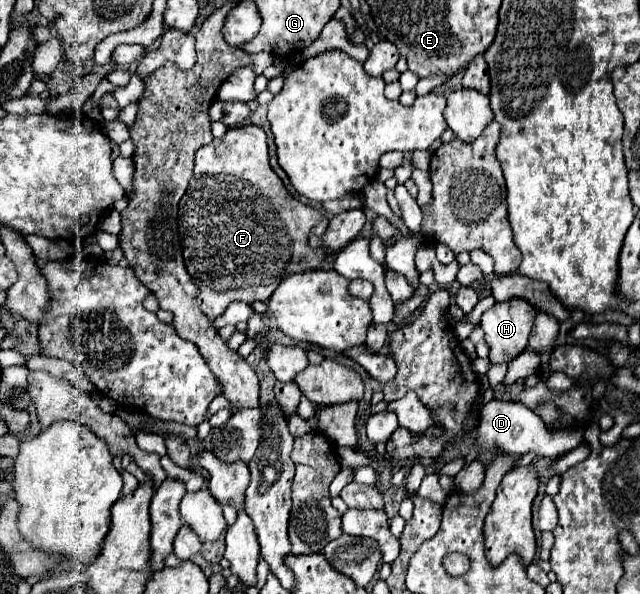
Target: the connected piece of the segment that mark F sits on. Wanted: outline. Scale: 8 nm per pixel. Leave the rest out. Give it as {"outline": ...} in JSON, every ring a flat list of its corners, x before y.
{"outline":[[239,126,229,128,227,136,215,138,211,144,201,146,195,152,195,170,187,192,179,202,179,236,187,272,199,286,199,306,209,320,215,320,225,312,225,308,241,300,253,304,257,300,267,302,273,290,289,274,305,270,321,270,331,256,323,246,311,248,309,236,323,236,327,230,327,216,319,210,305,206,293,198,281,178,273,172,269,164,267,134,259,126]]}

